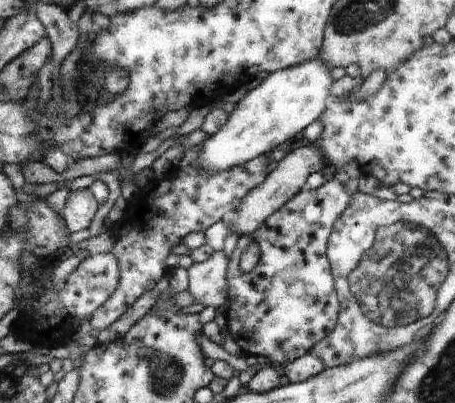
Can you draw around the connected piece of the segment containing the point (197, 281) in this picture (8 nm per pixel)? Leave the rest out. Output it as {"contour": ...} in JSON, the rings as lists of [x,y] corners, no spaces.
{"contour":[[[215,252],[210,258],[201,263],[193,263],[187,268],[189,287],[196,303],[202,306],[212,306],[217,309],[229,298],[227,294],[227,266],[229,260],[223,253]]]}

